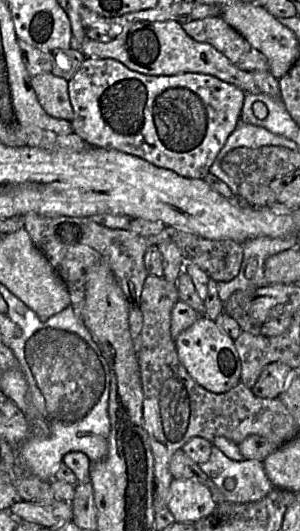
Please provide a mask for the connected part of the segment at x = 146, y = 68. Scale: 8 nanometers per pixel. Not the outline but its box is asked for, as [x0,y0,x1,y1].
[81,21,259,94]

